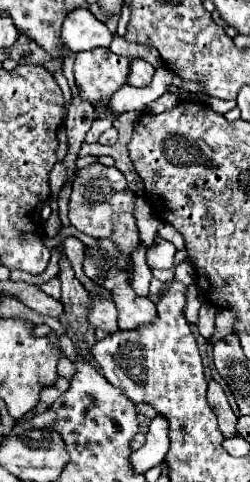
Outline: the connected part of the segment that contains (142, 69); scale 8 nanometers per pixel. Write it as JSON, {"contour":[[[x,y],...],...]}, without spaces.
{"contour":[[[135,58],[131,62],[131,74],[129,74],[129,84],[131,86],[137,86],[137,88],[143,88],[147,86],[151,80],[153,80],[153,74],[155,74],[155,68],[143,60],[143,58]]]}

